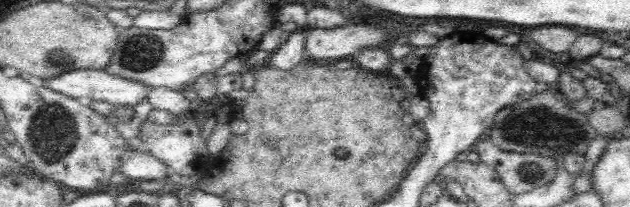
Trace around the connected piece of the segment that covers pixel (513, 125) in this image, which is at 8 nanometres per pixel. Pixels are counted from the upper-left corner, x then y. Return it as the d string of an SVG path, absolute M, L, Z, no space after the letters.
M548 89L533 93L526 100L515 103L511 113L502 122L494 122L485 137L498 148L508 152L532 153L556 158L562 157L566 152L584 155L587 144L590 144L597 134L584 113L570 109L562 93Z

